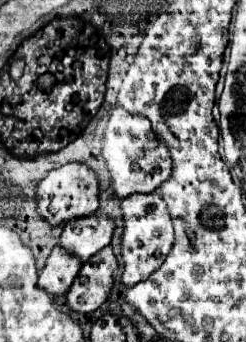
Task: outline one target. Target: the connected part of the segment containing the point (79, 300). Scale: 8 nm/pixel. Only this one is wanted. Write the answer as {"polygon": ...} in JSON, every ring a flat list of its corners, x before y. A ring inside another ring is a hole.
{"polygon":[[111,247,95,253,87,263,83,263,71,289,67,291,67,305,77,313,93,313,99,309,109,297,115,269,117,259]]}

